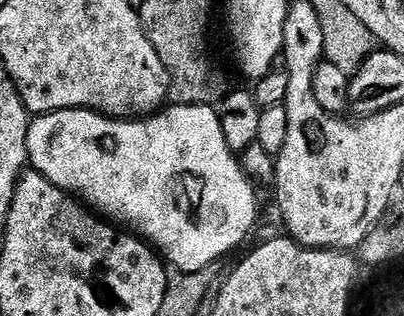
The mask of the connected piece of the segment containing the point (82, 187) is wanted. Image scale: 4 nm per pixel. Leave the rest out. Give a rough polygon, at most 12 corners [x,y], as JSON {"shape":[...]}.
{"shape":[[217,107],[30,121],[29,163],[175,269],[258,228]]}

